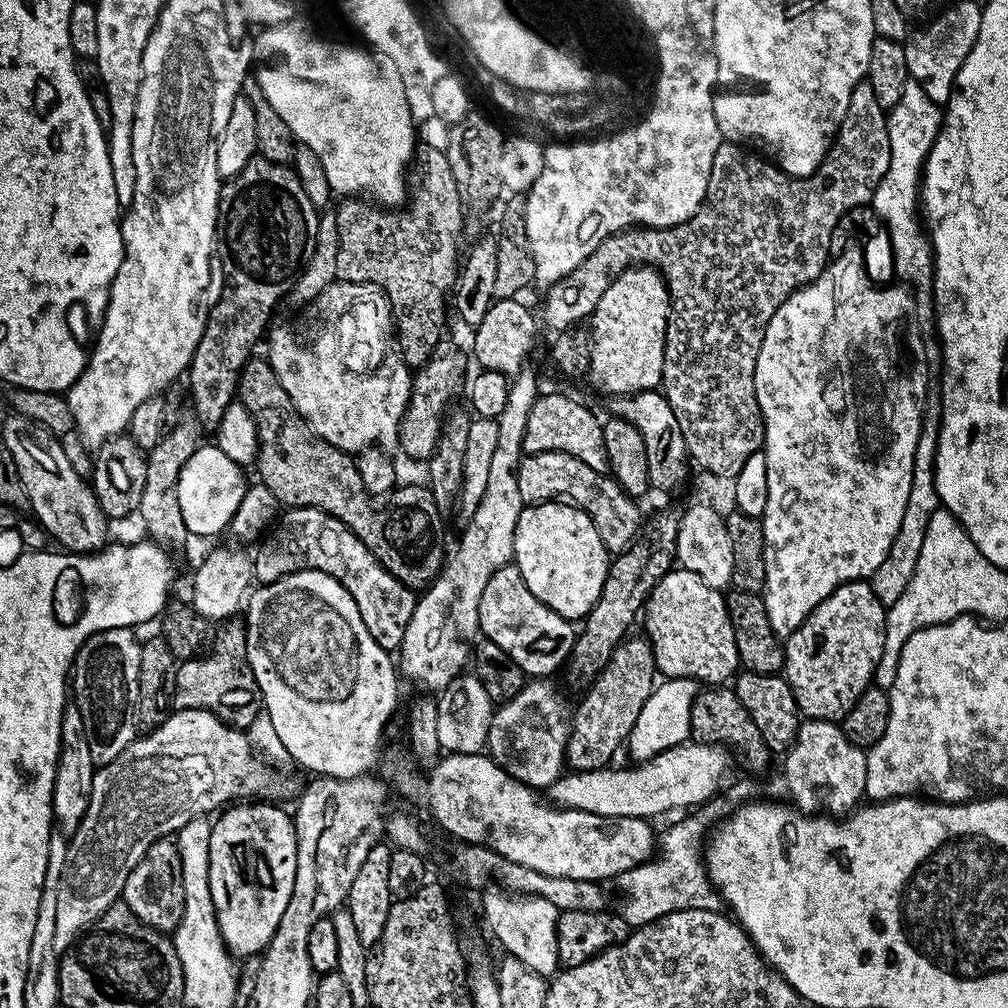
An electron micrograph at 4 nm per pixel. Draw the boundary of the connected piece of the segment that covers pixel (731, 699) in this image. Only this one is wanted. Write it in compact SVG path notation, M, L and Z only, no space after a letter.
M708 686L700 690L692 704L690 728L691 739L695 743L736 748L737 754L744 759L745 766L749 768L749 773L760 772L768 764L770 753L766 742L762 734L758 734L758 726L754 726L754 718L746 714L746 706L742 706L742 702L731 687Z

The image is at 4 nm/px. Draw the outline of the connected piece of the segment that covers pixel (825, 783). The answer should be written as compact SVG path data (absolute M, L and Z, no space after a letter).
M805 719L798 730L796 741L792 743L783 760L784 780L788 783L789 794L792 795L791 803L799 811L840 818L861 803L866 786L868 757L865 749L854 746L854 742L846 738L839 723Z

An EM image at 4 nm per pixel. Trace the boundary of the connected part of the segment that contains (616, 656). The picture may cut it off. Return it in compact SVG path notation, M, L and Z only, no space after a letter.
M629 635L613 650L610 662L598 678L583 693L580 705L575 705L568 730L566 764L572 770L606 768L613 763L612 755L625 747L639 710L650 698L658 673L652 645L643 635Z

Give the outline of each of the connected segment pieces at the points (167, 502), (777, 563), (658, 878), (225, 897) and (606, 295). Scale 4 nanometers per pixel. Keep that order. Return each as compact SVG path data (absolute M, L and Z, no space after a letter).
M184 414L180 421L147 453L146 482L142 489L139 518L144 519L144 528L151 539L169 549L176 548L190 540L186 522L182 522L182 506L178 506L178 478L182 474L182 466L190 462L196 448L201 447L201 425L195 415Z
M857 247L848 248L840 257L829 259L820 272L817 280L812 280L797 292L791 292L774 310L770 322L764 331L764 340L758 350L758 358L754 366L754 394L760 407L760 416L764 419L764 443L762 451L766 458L766 506L762 523L764 525L764 557L766 558L766 582L764 583L764 605L766 615L770 618L770 626L774 634L787 638L806 622L806 618L816 607L829 596L834 589L849 580L867 581L886 562L890 554L890 546L894 546L894 534L898 534L898 526L902 526L902 514L906 514L906 502L910 498L912 485L912 467L916 453L916 438L918 435L918 412L898 412L894 418L892 428L896 434L890 434L890 410L882 410L882 402L886 398L886 390L898 382L908 378L904 366L886 362L882 354L890 352L884 344L908 344L902 342L903 336L913 333L913 314L915 304L912 302L912 293L904 286L877 287L874 283L863 251Z
M751 777L738 780L728 785L712 796L704 804L697 805L690 813L678 822L670 825L661 835L658 846L658 856L649 861L632 867L615 877L624 894L624 906L620 915L631 928L637 928L658 917L674 913L682 909L710 909L719 911L723 907L723 899L712 887L707 876L704 861L704 847L708 831L713 829L721 820L729 818L741 805L755 799L756 786Z
M240 802L225 807L212 824L208 889L224 947L236 958L263 953L294 890L296 825L280 808L272 802Z
M629 266L613 275L608 289L602 294L598 306L590 317L590 355L588 357L587 379L592 379L596 388L613 392L619 398L634 392L647 392L661 383L664 374L664 335L668 329L668 287L655 268Z

